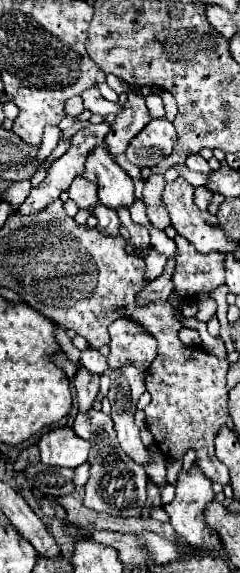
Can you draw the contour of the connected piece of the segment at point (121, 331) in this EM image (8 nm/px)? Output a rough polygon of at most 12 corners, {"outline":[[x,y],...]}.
{"outline":[[136,321],[108,327],[110,367],[136,361],[148,369],[158,343]]}

